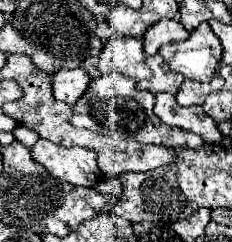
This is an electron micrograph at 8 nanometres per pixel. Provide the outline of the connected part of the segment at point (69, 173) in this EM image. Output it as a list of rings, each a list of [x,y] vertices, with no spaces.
[[[38,139],[38,143],[30,149],[32,159],[46,167],[54,177],[60,177],[72,185],[92,187],[88,183],[98,181],[96,153],[82,147],[62,147],[54,145],[46,139]]]

